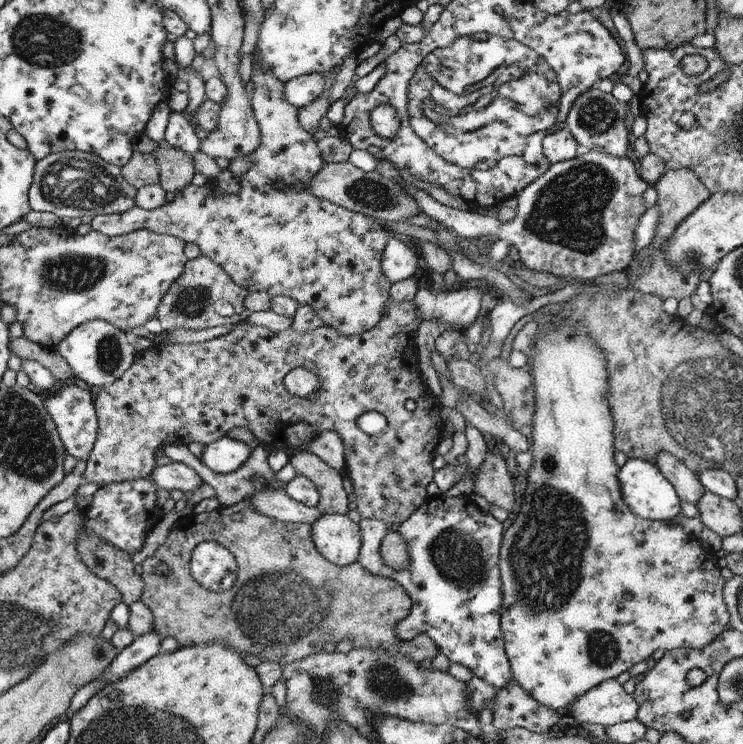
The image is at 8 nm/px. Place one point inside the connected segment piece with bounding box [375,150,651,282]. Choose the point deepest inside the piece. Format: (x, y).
(578, 218)

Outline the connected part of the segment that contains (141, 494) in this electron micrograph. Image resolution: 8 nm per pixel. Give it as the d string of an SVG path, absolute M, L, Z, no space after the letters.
M148 479L101 485L92 496L92 504L83 512L82 525L100 539L131 555L144 544L150 518L154 518L154 482Z

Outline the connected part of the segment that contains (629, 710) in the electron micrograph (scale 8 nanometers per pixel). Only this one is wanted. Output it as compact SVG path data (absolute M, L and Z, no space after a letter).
M610 678L570 702L563 714L566 721L573 724L588 723L607 727L636 719L638 708L632 695L624 690L617 679Z

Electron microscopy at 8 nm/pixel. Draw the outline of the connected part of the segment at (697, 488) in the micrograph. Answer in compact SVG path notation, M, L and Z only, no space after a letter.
M658 452L656 464L666 480L675 488L675 492L682 502L690 502L695 505L700 502L700 498L707 490L702 486L698 475L690 470L682 460L672 456L670 452Z

